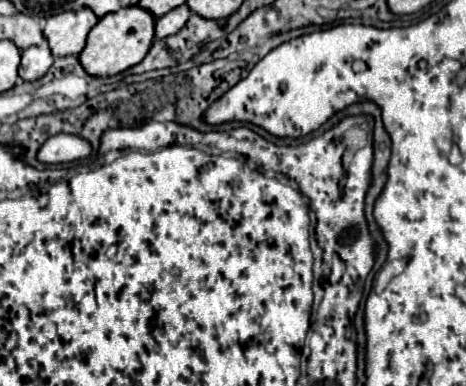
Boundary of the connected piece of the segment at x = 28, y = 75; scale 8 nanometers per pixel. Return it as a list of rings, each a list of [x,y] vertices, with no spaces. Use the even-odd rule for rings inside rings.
[[[38,45],[22,51],[22,61],[18,67],[18,75],[24,81],[36,81],[46,75],[46,71],[52,67],[54,57],[48,49],[48,45]]]

